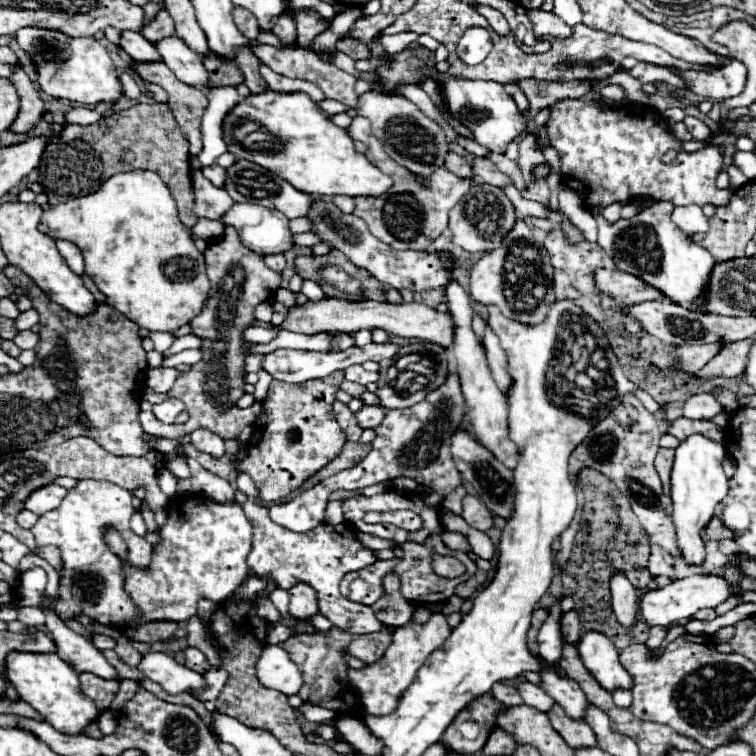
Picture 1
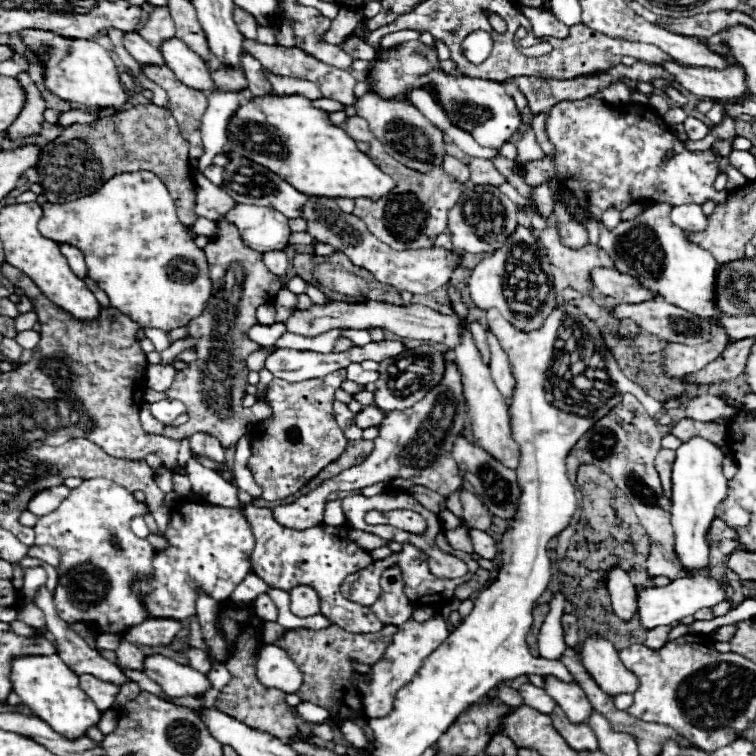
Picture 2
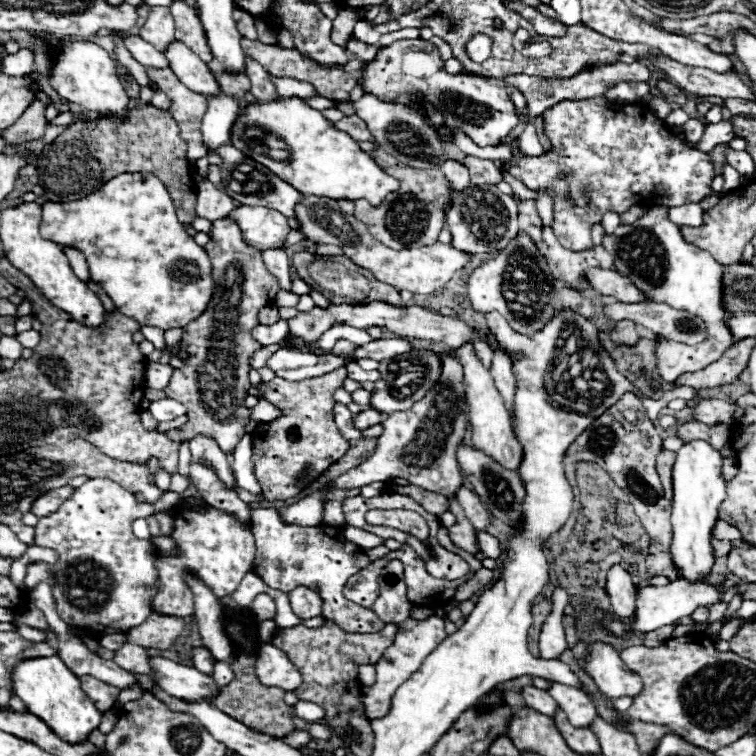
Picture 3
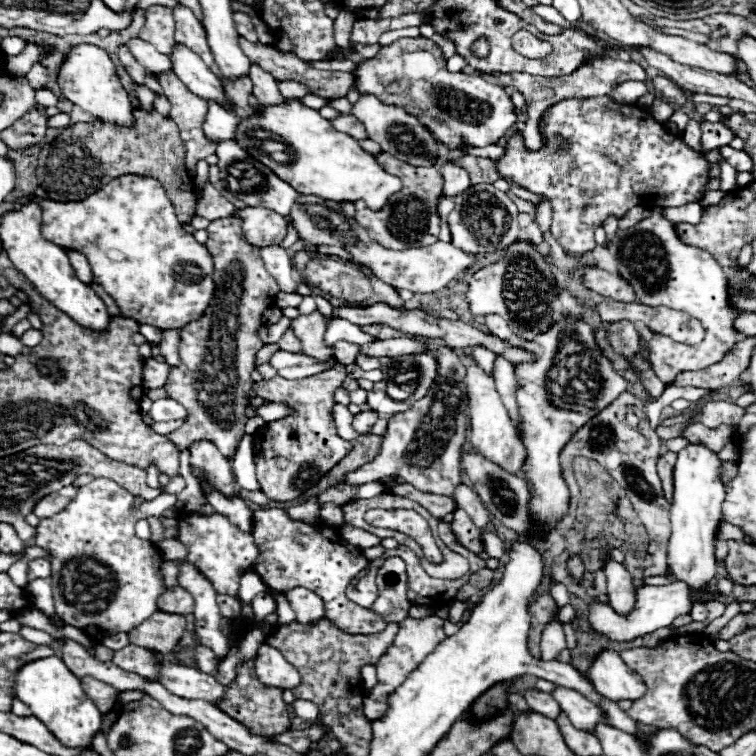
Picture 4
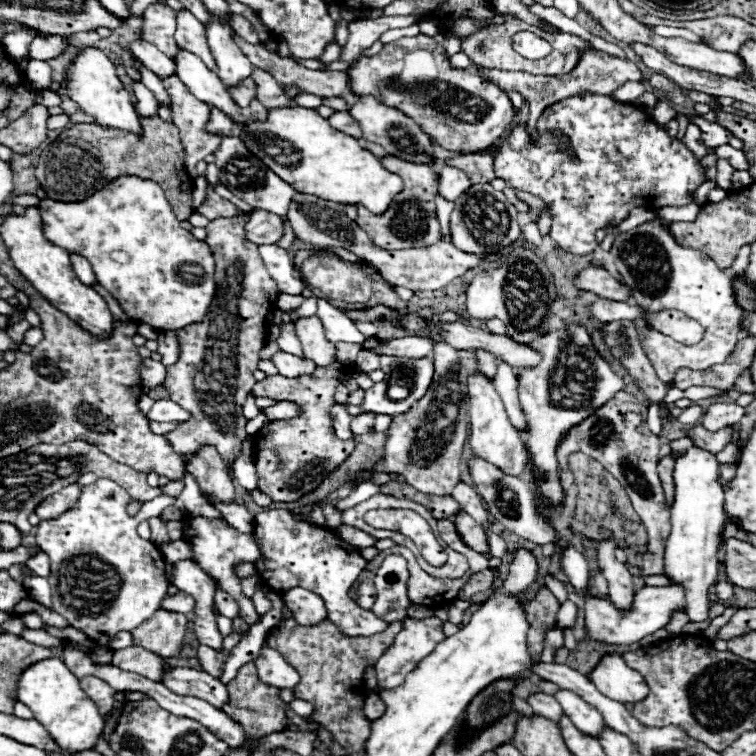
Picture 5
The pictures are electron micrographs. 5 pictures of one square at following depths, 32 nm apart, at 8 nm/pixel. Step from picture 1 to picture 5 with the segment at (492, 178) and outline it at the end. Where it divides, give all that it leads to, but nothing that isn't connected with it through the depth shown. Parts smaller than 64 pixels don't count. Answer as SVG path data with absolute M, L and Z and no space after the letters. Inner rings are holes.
M490 152L454 156L454 158L444 160L444 164L454 166L454 168L462 168L462 172L466 172L466 176L470 176L472 184L484 184L484 182L490 182L492 178L496 178L494 160L492 160Z

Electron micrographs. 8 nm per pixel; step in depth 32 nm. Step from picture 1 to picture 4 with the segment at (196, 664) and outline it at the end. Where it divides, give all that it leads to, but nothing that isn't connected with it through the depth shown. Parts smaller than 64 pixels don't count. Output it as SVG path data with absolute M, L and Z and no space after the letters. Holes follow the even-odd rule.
M196 646L196 662L198 668L210 676L218 674L218 664L222 662L208 646Z

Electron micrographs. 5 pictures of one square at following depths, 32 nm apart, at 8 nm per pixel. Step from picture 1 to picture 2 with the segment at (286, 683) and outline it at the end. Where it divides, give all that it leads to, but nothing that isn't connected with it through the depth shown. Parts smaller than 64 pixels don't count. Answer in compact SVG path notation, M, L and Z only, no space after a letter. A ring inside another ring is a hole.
M264 644L256 662L256 676L268 688L278 688L286 694L294 694L302 686L302 674L288 654L274 646Z

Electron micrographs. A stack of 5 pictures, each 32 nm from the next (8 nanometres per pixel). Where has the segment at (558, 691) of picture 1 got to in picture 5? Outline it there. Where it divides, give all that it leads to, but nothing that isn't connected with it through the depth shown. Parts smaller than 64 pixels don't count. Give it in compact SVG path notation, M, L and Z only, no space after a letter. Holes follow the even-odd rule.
M560 690L556 694L556 700L562 704L564 714L572 720L572 724L580 732L584 732L588 736L594 736L594 738L600 736L600 730L606 724L604 724L602 714L592 704L586 704L580 696L576 696L574 692L568 692L568 690Z

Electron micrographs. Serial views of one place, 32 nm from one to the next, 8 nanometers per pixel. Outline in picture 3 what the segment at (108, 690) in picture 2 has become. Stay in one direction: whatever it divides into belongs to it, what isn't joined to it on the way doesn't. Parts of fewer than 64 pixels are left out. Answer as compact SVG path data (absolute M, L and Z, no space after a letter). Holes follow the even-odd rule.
M82 676L80 680L82 680L82 690L90 696L90 700L94 700L94 704L100 712L108 712L116 704L118 688L104 684L92 676Z

